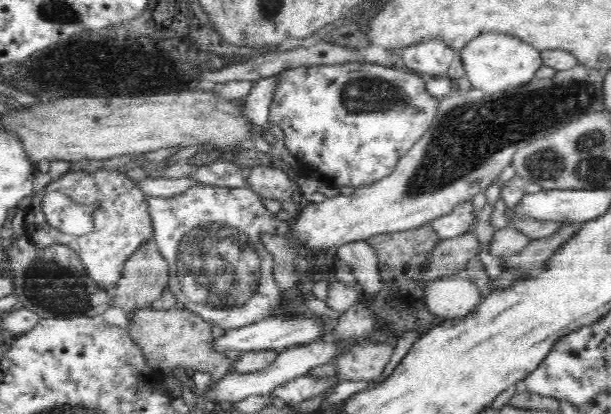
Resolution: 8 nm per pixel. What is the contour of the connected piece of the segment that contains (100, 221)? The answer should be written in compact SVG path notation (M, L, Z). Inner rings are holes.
M97 169L93 172L75 171L52 181L46 187L32 195L32 200L26 212L25 232L39 246L51 243L65 243L71 246L80 257L80 261L88 271L89 277L105 291L113 291L123 275L126 261L142 247L154 239L151 216L147 212L144 193L135 181L131 180L121 170ZM48 193L63 193L73 203L81 206L91 206L95 199L102 199L99 209L91 211L93 229L83 235L64 235L49 225L42 208L43 198Z

